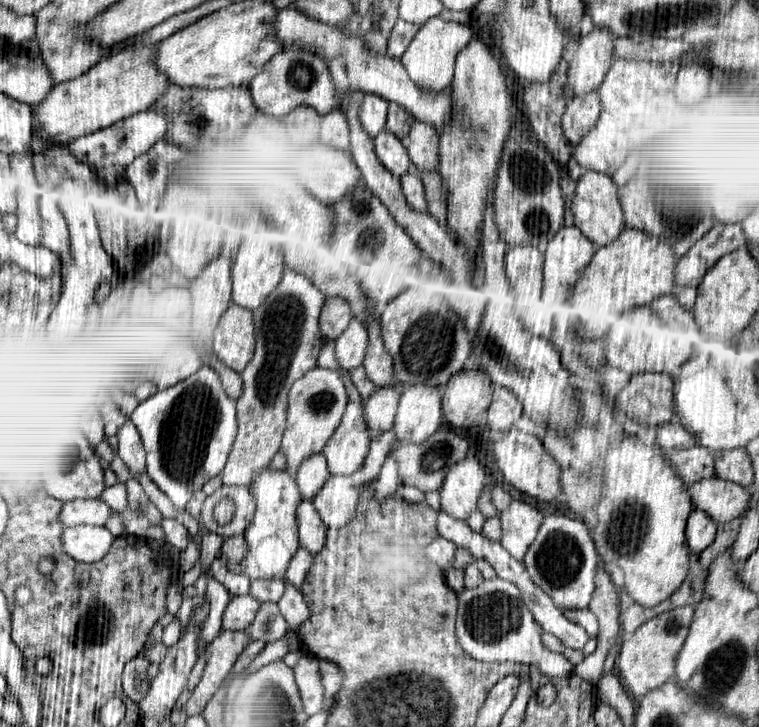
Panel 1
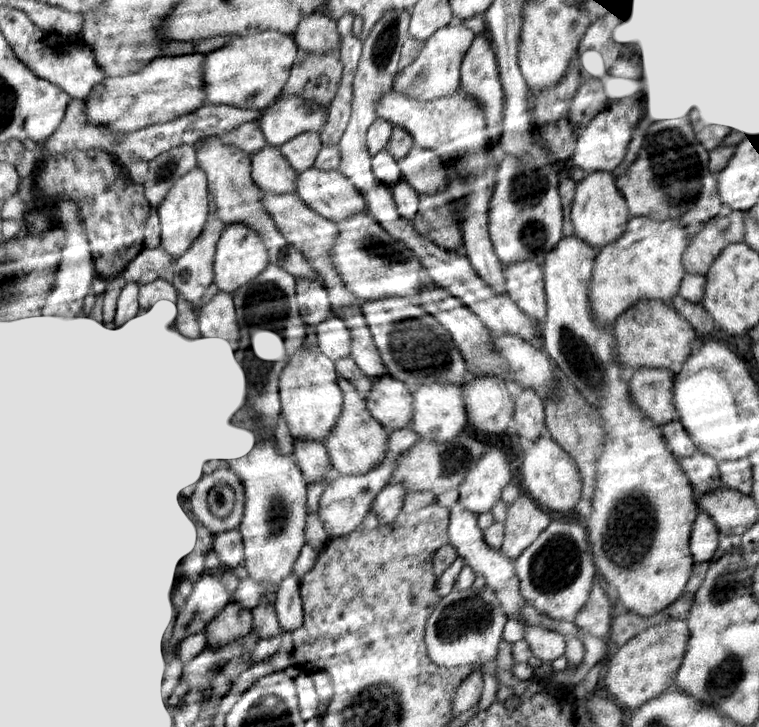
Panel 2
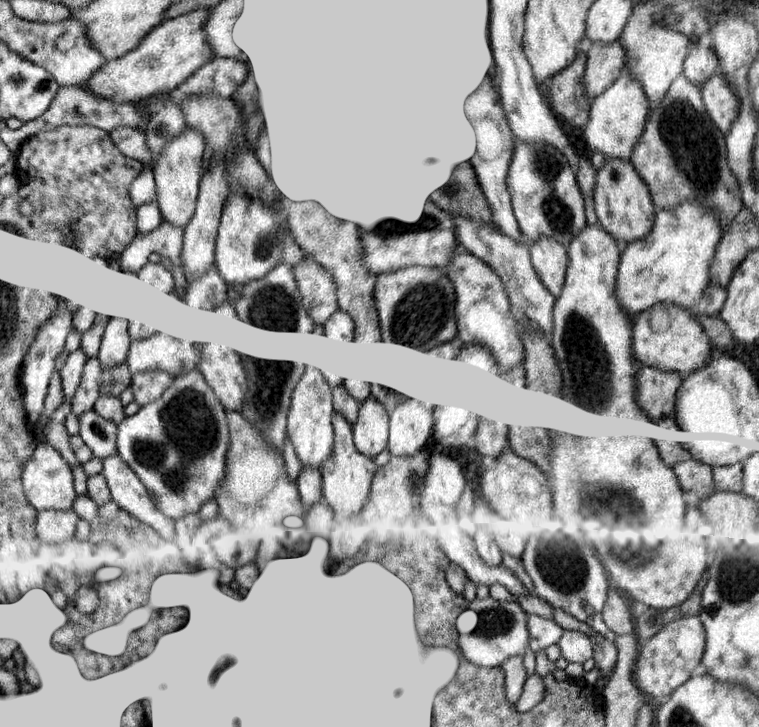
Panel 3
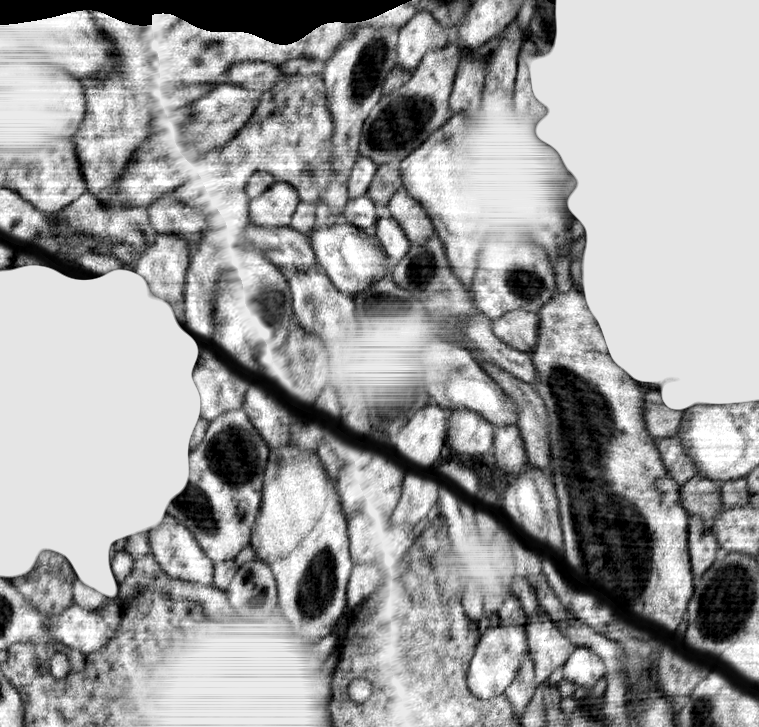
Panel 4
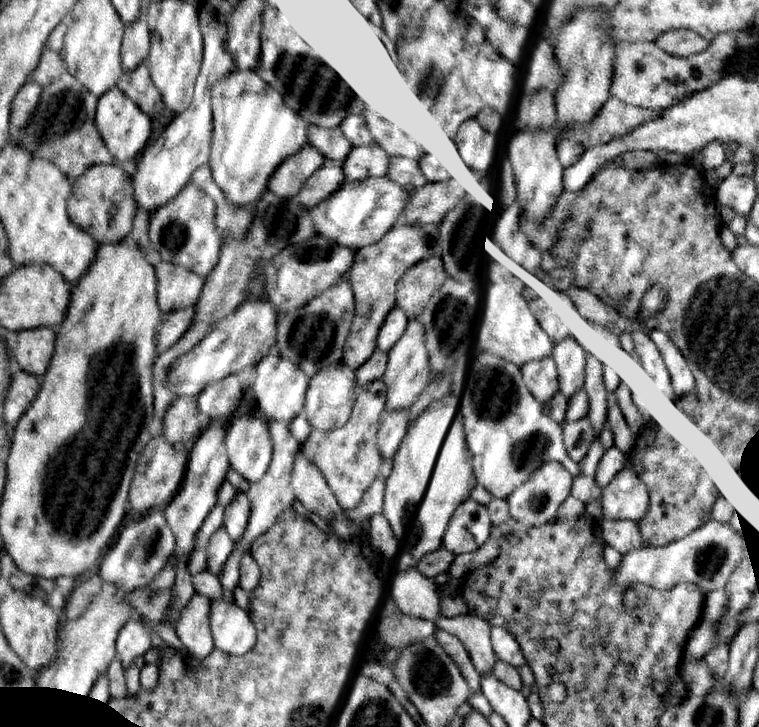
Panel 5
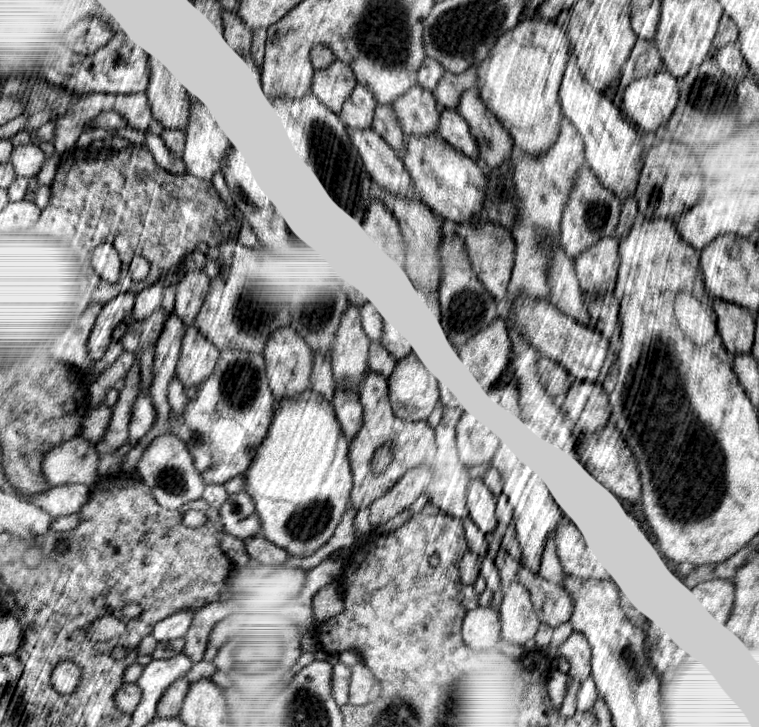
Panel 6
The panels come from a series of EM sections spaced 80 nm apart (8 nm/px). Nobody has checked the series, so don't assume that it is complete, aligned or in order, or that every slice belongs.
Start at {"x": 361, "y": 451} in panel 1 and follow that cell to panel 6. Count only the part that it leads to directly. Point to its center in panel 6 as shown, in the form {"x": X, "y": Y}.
{"x": 414, "y": 446}

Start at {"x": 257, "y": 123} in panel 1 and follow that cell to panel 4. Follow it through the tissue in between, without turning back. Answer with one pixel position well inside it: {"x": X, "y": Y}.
{"x": 293, "y": 252}

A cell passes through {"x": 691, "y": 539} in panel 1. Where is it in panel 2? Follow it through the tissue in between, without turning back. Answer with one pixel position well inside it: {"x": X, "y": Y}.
{"x": 705, "y": 538}

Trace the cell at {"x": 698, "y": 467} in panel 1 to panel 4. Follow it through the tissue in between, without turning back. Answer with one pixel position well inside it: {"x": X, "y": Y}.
{"x": 702, "y": 497}

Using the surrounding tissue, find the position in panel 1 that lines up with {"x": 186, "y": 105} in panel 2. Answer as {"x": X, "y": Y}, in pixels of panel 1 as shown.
{"x": 162, "y": 91}

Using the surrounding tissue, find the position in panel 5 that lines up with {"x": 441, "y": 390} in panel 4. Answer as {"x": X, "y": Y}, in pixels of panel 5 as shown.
{"x": 259, "y": 349}

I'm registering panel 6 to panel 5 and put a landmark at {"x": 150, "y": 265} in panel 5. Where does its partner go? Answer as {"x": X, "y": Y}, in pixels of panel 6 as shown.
{"x": 616, "y": 237}

